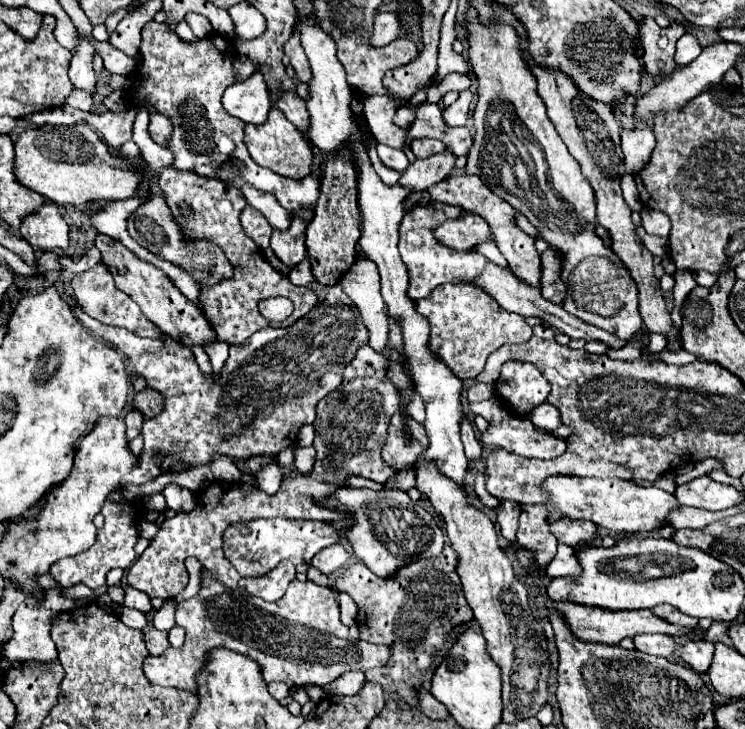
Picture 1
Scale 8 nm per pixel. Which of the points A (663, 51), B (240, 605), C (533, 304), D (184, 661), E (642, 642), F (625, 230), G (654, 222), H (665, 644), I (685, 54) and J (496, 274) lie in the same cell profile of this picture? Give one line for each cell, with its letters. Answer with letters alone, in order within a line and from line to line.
A
B D
C J
E H
F
G
I

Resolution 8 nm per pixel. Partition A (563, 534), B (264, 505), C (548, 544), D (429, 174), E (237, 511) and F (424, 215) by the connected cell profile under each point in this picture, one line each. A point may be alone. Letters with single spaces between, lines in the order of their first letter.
A
B E
C
D
F

